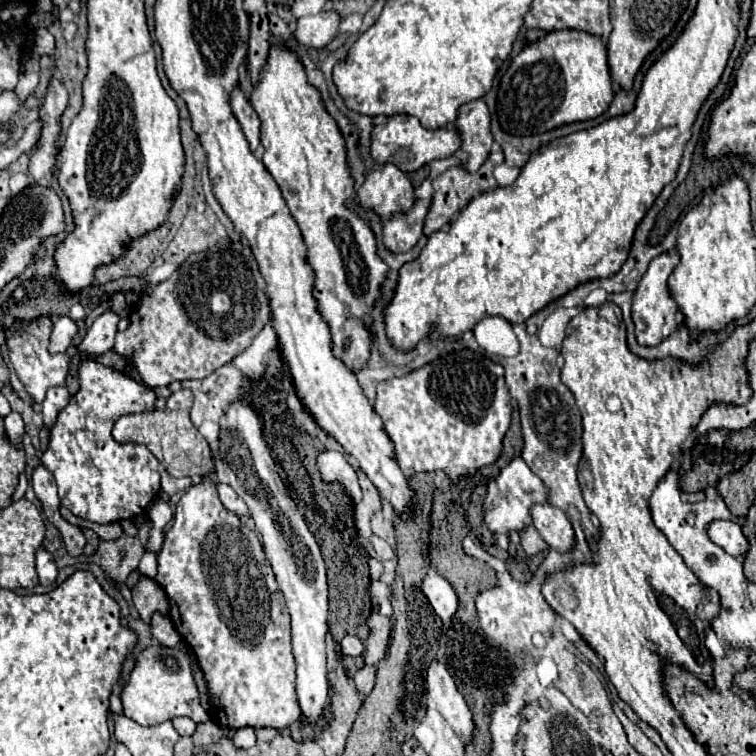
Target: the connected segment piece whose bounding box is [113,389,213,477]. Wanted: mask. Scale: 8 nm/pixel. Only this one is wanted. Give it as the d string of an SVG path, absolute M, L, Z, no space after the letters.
M181 389L167 399L163 409L119 417L113 425L113 439L117 443L145 445L159 459L159 463L165 467L165 471L173 477L193 477L193 475L203 477L209 471L213 471L213 459L211 459L209 443L189 421L191 405L193 405L191 389Z

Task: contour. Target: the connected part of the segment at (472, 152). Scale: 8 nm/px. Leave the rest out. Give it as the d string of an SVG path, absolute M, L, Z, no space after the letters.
M475 99L463 103L457 113L455 129L461 137L461 151L469 155L469 159L461 165L465 171L475 173L489 155L493 145L491 129L489 129L489 113L483 99Z

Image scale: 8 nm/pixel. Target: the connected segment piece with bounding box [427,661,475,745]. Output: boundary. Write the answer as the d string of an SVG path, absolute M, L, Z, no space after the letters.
M433 661L427 671L427 683L429 683L429 699L435 703L445 721L453 727L459 739L465 745L473 741L475 731L473 713L469 711L463 695L457 691L455 681L449 675L447 667L439 661Z

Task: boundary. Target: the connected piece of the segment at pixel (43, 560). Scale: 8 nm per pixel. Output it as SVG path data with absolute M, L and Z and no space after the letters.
M39 547L37 553L35 553L35 569L37 569L41 585L47 587L47 585L55 583L55 579L57 579L57 565L55 565L51 553L45 551L43 547Z

